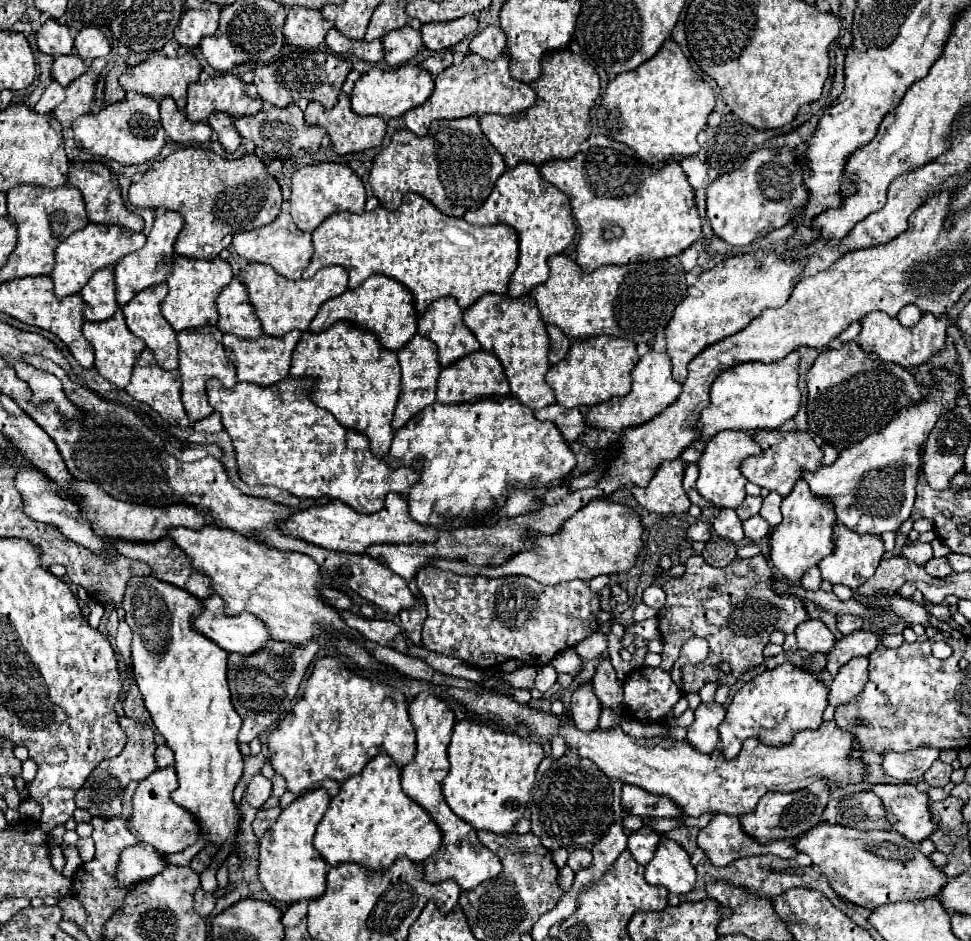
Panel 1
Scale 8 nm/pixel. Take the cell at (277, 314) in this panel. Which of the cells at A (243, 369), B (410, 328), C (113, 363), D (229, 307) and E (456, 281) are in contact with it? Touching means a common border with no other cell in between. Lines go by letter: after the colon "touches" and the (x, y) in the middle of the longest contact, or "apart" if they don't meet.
A: touches (282, 335)
B: touches (323, 303)
C: apart
D: touches (251, 304)
E: touches (328, 266)

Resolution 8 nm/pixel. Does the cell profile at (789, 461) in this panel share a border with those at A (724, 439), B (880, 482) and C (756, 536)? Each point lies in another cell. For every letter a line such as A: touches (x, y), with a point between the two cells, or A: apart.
A: touches (749, 455)
B: touches (808, 470)
C: apart

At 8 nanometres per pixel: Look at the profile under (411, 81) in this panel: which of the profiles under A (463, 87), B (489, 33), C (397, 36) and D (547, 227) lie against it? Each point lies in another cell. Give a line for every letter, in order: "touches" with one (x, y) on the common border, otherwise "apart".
A: touches (425, 101)
B: apart
C: touches (399, 65)
D: apart

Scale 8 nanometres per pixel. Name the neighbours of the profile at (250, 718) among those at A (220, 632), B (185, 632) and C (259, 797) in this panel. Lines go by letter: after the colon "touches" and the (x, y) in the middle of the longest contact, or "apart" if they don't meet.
A: touches (251, 653)
B: touches (231, 699)
C: apart

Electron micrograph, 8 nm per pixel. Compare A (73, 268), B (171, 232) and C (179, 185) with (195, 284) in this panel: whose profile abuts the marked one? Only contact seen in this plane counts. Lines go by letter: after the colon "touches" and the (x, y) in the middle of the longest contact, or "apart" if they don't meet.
A: apart
B: touches (171, 269)
C: touches (198, 258)

